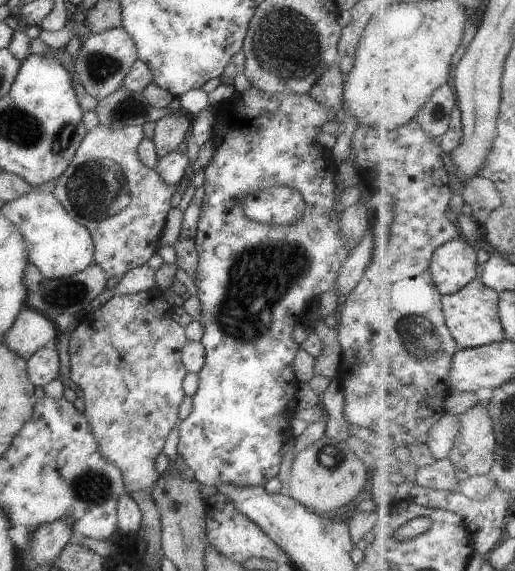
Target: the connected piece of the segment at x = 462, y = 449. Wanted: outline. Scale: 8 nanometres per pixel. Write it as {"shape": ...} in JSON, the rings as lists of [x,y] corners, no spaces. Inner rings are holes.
{"shape":[[[479,404],[460,416],[460,430],[447,460],[470,476],[488,475],[497,448],[494,422],[486,404]]]}

